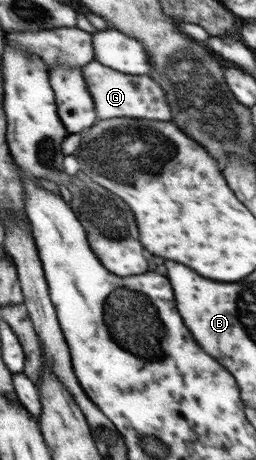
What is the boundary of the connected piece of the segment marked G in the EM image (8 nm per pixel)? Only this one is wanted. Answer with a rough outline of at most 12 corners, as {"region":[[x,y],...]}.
{"region":[[96,60],[81,69],[97,121],[169,122],[165,92],[148,74]]}

